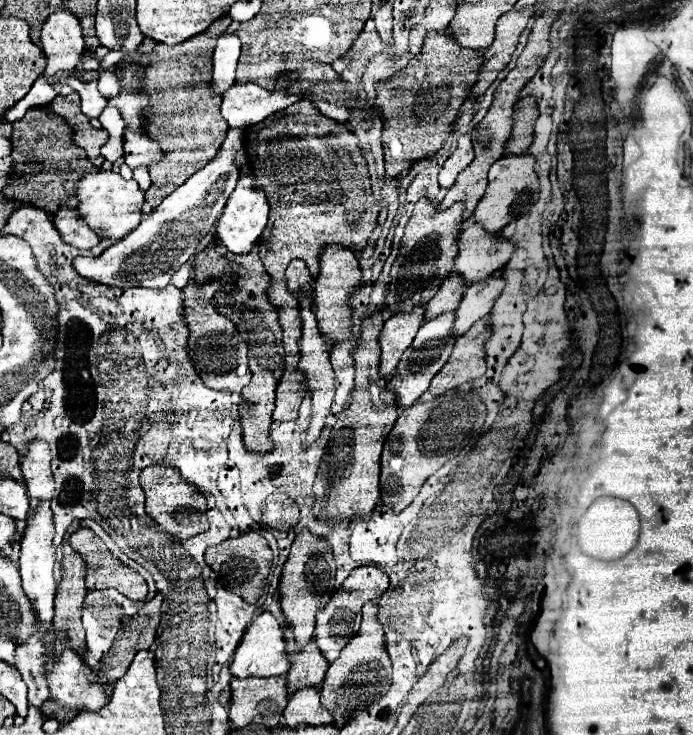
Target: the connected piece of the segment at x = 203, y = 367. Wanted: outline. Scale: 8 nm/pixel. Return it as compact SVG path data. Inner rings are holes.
M224 273L214 279L208 279L208 283L200 285L200 283L196 283L196 279L192 275L188 285L182 289L182 293L184 293L184 317L186 317L186 325L190 329L188 349L190 349L190 359L194 363L194 369L198 371L198 375L206 387L218 389L218 391L240 393L242 387L248 385L250 377L252 377L252 373L248 369L248 357L246 357L248 345L244 339L234 341L234 335L238 333L238 329L230 319L226 319L224 315L220 315L216 311L216 301L214 301L218 291L232 293L236 289L234 279L236 279L234 273Z

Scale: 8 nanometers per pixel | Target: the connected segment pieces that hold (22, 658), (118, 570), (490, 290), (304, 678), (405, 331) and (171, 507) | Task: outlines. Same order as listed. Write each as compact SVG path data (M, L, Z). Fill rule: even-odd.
M32 635L20 647L16 647L14 667L20 671L24 683L28 685L28 703L36 709L50 699L48 681L46 681L46 645L40 635Z
M80 527L76 533L72 533L72 549L84 559L86 563L86 587L88 589L118 589L122 595L126 595L132 601L144 601L148 587L142 575L138 575L134 569L126 567L116 559L102 541L96 541L98 537L88 529ZM78 535L90 535L78 549Z
M490 275L488 279L468 285L460 307L456 309L456 323L452 333L458 337L466 333L478 319L486 317L492 311L496 299L500 297L504 285L506 279L502 275Z
M280 619L280 625L286 635L286 645L292 655L292 667L288 671L288 693L294 693L300 687L314 687L320 685L326 669L328 669L328 659L320 653L316 643L308 643L302 649L294 647L294 633L290 631L286 619Z
M414 307L410 313L396 313L392 315L382 333L380 333L380 347L382 347L382 359L380 359L380 373L390 375L406 347L414 341L414 335L424 323L424 307Z
M150 465L140 473L140 483L146 493L146 513L158 523L160 529L180 537L188 539L198 533L204 533L208 529L206 519L206 499L204 495L186 479L182 479L180 471L172 465Z

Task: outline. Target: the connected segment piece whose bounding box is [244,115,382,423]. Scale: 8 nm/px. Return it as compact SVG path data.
M308 115L308 123L288 123L290 117L284 119L266 119L258 125L254 125L254 133L258 137L252 137L254 133L246 133L246 139L254 139L254 145L244 145L248 153L248 165L254 173L254 185L266 193L268 203L270 203L270 219L268 225L260 237L260 261L264 265L264 271L270 275L270 285L268 285L268 299L270 303L278 309L278 319L280 327L284 333L284 349L286 349L286 369L284 377L280 379L280 387L276 389L276 409L272 419L282 423L282 421L292 421L298 417L298 407L302 399L308 395L308 387L304 383L304 373L298 371L298 361L300 361L300 337L302 337L302 319L300 319L300 297L296 297L288 285L286 285L286 267L292 259L302 259L306 267L310 269L310 275L316 279L320 273L320 255L324 253L324 247L328 245L342 245L350 251L362 251L370 237L374 227L378 225L378 213L382 205L376 205L376 199L372 197L372 179L370 171L366 165L366 159L360 153L360 175L344 175L348 173L348 157L344 157L344 125L328 119L328 127L324 123L316 123L316 115Z

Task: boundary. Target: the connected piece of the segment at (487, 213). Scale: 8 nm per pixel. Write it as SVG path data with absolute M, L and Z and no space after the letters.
M506 153L500 161L496 161L490 167L488 189L474 211L474 219L478 223L484 223L484 227L488 227L488 231L496 231L496 233L502 231L510 221L516 221L522 215L526 215L528 209L538 201L540 181L534 171L534 163L536 163L536 159L530 153L522 153L522 155Z

